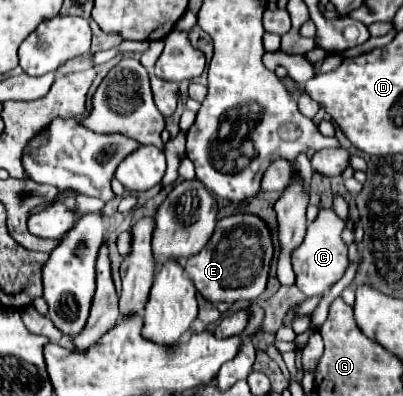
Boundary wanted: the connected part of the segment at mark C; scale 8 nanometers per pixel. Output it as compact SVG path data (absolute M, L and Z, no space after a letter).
M321 209L317 219L309 223L305 239L299 247L291 253L291 263L295 271L295 285L305 293L305 297L311 295L323 295L335 281L339 281L347 269L347 245L341 239L345 223L335 215L333 209Z

